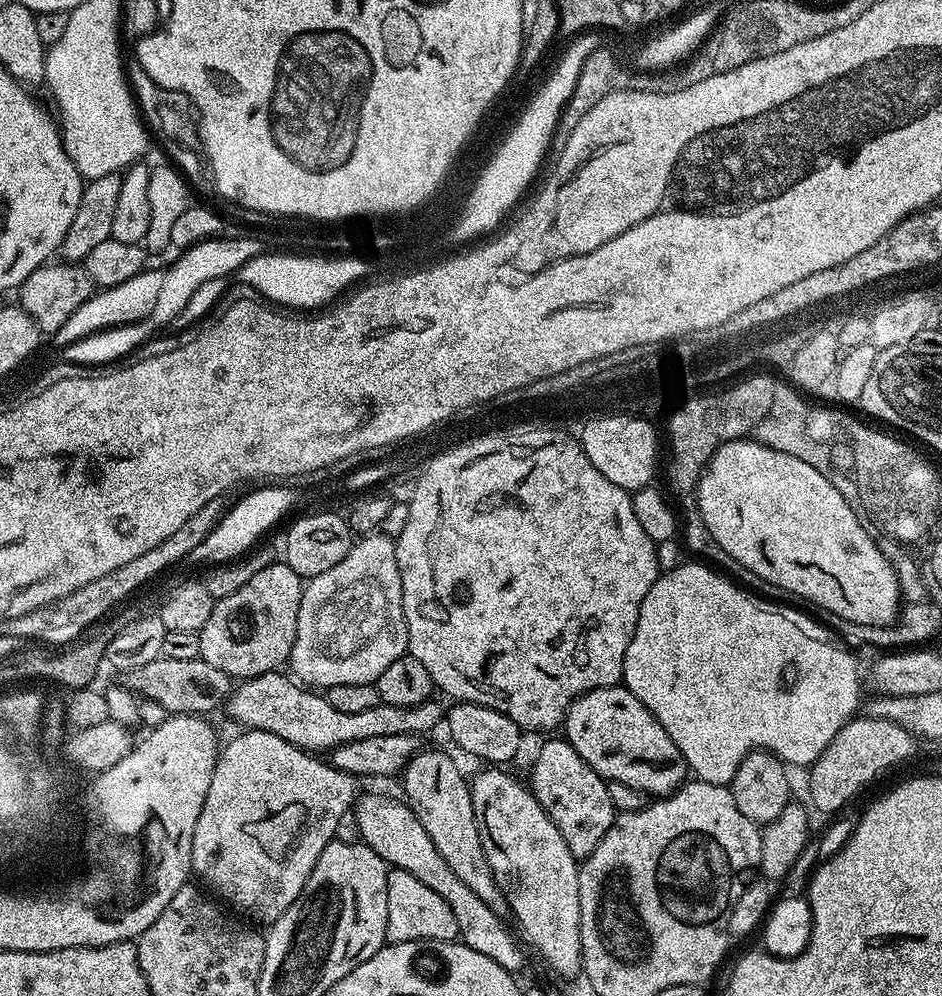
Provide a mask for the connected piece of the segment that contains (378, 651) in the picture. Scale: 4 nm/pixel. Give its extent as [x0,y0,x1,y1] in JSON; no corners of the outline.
[290,534,408,690]

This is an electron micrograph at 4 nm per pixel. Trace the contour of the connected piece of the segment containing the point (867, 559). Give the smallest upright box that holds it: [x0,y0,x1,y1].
[694,438,901,626]

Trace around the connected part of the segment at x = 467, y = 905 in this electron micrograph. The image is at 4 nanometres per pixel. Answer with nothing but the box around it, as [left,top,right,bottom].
[354,794,524,973]

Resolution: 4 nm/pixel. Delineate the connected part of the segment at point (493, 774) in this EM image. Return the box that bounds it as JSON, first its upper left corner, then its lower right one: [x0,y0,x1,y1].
[471,766,584,980]

